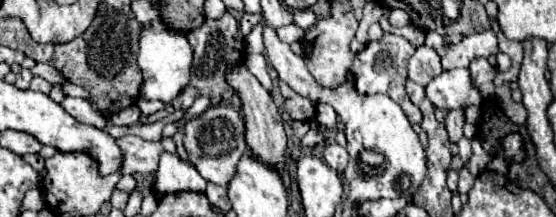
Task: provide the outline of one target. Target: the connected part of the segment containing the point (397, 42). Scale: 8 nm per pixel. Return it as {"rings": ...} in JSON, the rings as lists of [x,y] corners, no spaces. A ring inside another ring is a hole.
{"rings":[[[386,33],[380,41],[370,41],[366,45],[366,49],[362,53],[356,55],[354,63],[352,63],[352,75],[354,75],[354,85],[356,91],[366,93],[366,95],[376,95],[376,93],[384,93],[388,97],[392,97],[408,115],[410,123],[420,125],[422,123],[422,113],[420,109],[408,99],[406,91],[404,91],[404,83],[406,83],[406,61],[410,59],[410,55],[414,53],[414,47],[398,35]]]}

